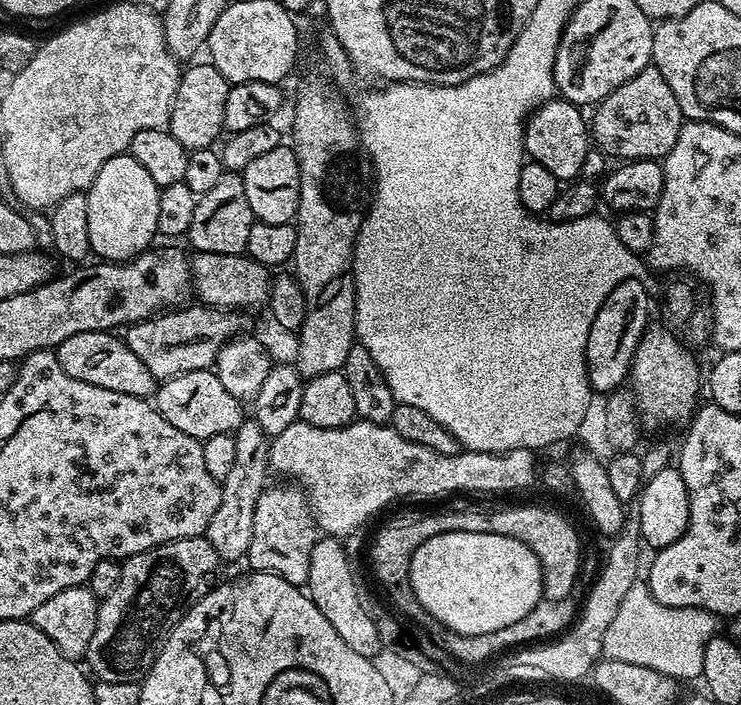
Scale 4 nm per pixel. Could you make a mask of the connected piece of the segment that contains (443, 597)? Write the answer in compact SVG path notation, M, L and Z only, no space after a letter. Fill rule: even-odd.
M443 532L434 538L426 538L418 550L414 550L414 558L410 558L409 582L418 598L418 602L428 611L429 616L439 627L457 632L460 636L473 636L474 634L490 634L494 630L502 630L502 626L511 626L518 622L518 618L526 618L544 595L543 592L543 570L530 546L518 542L518 538L510 538L506 534L490 534L489 532Z

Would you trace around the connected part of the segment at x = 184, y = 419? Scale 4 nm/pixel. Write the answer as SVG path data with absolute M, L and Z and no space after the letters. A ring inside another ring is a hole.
M199 368L168 377L157 387L154 403L162 418L170 422L170 426L178 426L182 434L190 434L201 442L214 434L235 433L237 426L246 419L245 405L234 398L234 394L226 390L226 386L222 386L212 368Z

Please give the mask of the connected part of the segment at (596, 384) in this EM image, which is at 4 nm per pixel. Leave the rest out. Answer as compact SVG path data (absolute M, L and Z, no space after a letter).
M643 279L618 282L614 290L602 302L598 314L594 314L594 322L590 322L590 334L586 338L586 370L587 380L593 393L607 394L616 391L629 379L632 371L632 359L638 350L638 342L646 329L648 321L648 292L644 289Z

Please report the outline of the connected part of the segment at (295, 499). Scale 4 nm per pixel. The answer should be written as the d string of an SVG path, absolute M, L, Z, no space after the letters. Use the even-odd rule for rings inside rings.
M292 482L276 483L280 484L265 487L254 506L254 534L250 534L246 564L253 572L278 574L286 582L304 586L310 574L310 550L318 539L316 518L303 488Z

